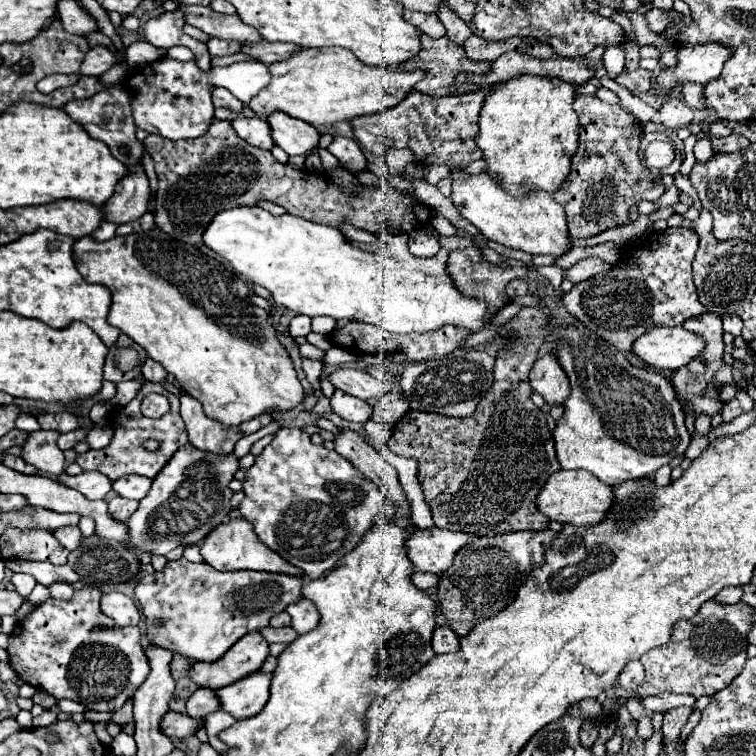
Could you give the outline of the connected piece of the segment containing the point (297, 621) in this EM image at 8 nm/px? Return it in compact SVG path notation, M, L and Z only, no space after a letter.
M300 599L296 603L290 603L286 607L286 611L290 613L292 617L292 627L298 631L298 633L308 633L312 631L318 621L320 621L320 613L316 611L314 603L308 601L308 599Z

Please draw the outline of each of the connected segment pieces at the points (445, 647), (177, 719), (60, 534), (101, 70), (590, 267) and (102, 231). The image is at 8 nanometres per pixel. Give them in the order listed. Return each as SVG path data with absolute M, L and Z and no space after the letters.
M448 625L436 627L434 629L434 635L432 635L432 647L434 647L434 653L436 655L454 653L454 651L460 649L458 647L458 635Z
M168 711L160 723L160 729L164 731L166 737L184 739L184 737L192 735L200 725L202 725L202 721L198 721L198 719L192 719L188 715L182 715L176 711Z
M60 527L54 531L54 535L56 539L60 539L60 545L66 547L68 551L74 551L82 541L82 533L78 527Z
M96 45L88 51L88 55L84 57L84 63L82 63L82 71L84 75L104 75L108 69L112 69L116 65L116 55L104 47L104 45Z
M586 257L586 259L578 261L576 265L572 265L570 269L566 269L566 271L564 271L564 279L572 281L572 283L576 285L576 283L580 283L580 281L586 281L586 279L594 277L596 273L600 273L600 271L604 271L604 269L608 269L608 267L610 267L610 265L604 263L604 261L598 259L598 257Z
M105 221L91 234L91 237L98 242L105 242L115 236L117 227L117 224Z

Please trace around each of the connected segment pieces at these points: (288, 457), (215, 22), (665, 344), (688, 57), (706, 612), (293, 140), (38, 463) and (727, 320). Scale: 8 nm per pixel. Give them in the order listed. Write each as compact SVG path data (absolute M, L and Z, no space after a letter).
M282 427L274 441L246 471L244 501L238 511L252 521L256 535L282 559L300 567L306 579L320 579L350 553L372 527L384 507L384 497L358 477L356 467L334 449L314 445L298 427Z
M182 7L180 9L186 13L186 23L192 27L198 27L200 31L208 33L210 37L220 37L226 41L238 41L240 47L252 45L252 43L262 43L264 37L250 25L242 23L238 15L220 15L212 11L210 7Z
M656 327L634 341L634 355L652 369L676 371L704 349L700 335L692 335L684 327Z
M704 43L694 47L680 47L678 49L678 63L674 67L666 67L658 73L656 83L658 91L656 97L666 99L668 93L678 87L682 81L690 83L710 83L722 71L724 61L730 57L730 51L718 43Z
M708 601L692 619L678 621L672 629L670 643L642 655L640 663L644 665L646 679L638 689L638 697L658 693L690 693L702 697L728 687L746 663L746 635L752 627L752 613L754 611L742 601L734 605Z
M282 111L268 115L266 121L272 129L274 143L280 145L288 155L306 155L318 145L320 133L310 123L292 119Z
M34 431L24 441L22 457L26 463L32 463L36 469L44 473L52 473L54 477L64 475L64 455L56 445L58 431Z
M722 315L722 323L724 323L724 331L732 333L734 337L740 335L740 331L742 331L742 319L738 315Z

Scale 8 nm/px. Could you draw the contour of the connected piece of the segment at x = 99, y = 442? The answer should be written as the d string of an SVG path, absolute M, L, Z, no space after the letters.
M96 425L96 427L88 433L86 441L88 441L90 449L100 449L100 447L106 447L106 445L110 443L110 437L112 437L112 431L108 429L108 425Z

